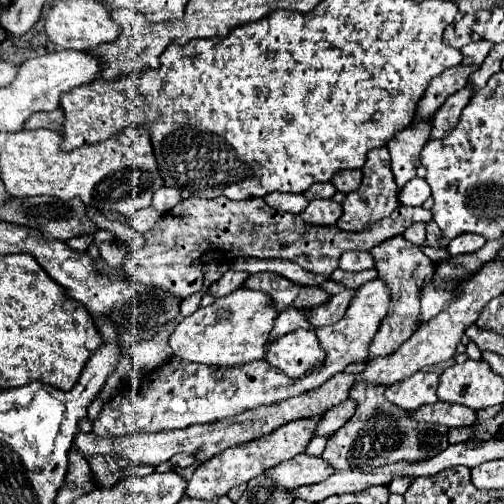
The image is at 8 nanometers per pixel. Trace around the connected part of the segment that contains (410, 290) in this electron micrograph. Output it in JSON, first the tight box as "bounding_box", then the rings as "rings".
{"bounding_box":[369,235,435,359],"rings":[[[397,235],[393,239],[383,241],[381,245],[375,245],[373,251],[369,251],[375,261],[375,269],[379,271],[379,279],[389,287],[391,291],[391,303],[385,319],[381,321],[381,327],[377,335],[373,337],[373,343],[369,347],[369,359],[373,357],[385,357],[401,347],[417,329],[417,315],[419,315],[419,287],[423,281],[429,281],[435,273],[435,265],[429,257],[425,257],[419,247],[409,243],[403,235]]]}

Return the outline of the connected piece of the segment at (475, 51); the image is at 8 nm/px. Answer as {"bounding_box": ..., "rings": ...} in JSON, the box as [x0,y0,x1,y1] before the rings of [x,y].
{"bounding_box":[461,41,493,65],"rings":[[[477,41],[477,43],[471,43],[471,45],[463,47],[461,49],[463,65],[481,65],[491,47],[493,47],[491,41]]]}

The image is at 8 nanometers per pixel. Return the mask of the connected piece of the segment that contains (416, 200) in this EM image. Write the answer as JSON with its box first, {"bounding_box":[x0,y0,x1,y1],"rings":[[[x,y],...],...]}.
{"bounding_box":[399,177,431,207],"rings":[[[415,177],[411,179],[399,193],[399,201],[403,205],[411,205],[411,207],[417,207],[417,205],[423,205],[423,201],[431,195],[431,189],[429,189],[429,183],[421,177]]]}

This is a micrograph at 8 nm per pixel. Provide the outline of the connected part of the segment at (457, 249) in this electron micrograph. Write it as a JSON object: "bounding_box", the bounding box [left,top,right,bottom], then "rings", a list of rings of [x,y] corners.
{"bounding_box":[447,233,485,255],"rings":[[[461,233],[461,235],[453,237],[447,251],[451,255],[461,255],[461,253],[473,253],[483,245],[485,245],[485,237],[481,237],[477,233]]]}

